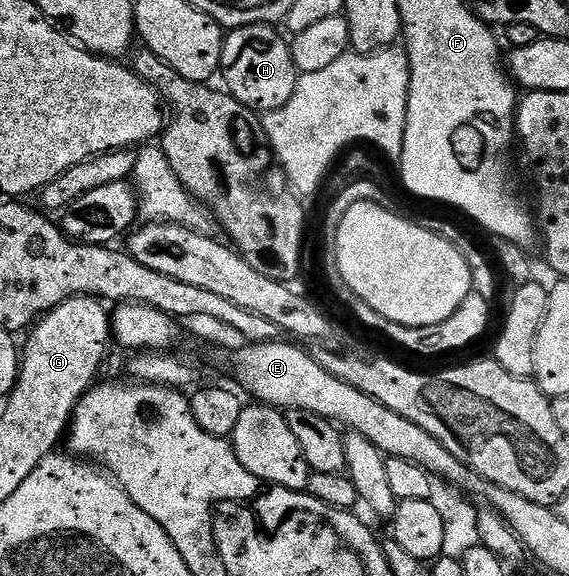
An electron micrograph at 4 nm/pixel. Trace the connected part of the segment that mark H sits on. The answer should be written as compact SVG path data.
M260 22L238 26L225 34L219 71L220 77L225 77L224 89L235 100L258 112L281 110L283 104L287 104L287 100L295 96L299 72L295 68L293 51L286 35L277 29L276 25Z

